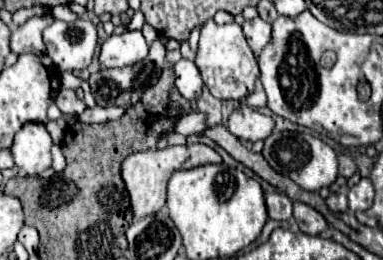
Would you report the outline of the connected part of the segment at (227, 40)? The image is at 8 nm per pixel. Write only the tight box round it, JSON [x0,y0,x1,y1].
[195,19,259,101]

